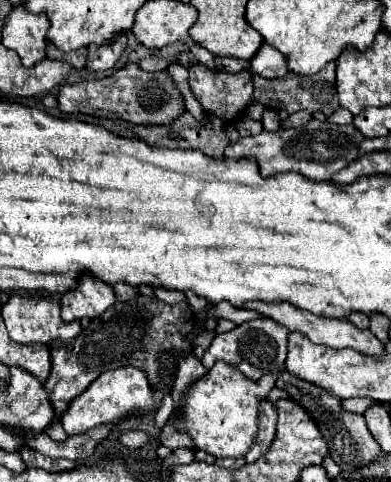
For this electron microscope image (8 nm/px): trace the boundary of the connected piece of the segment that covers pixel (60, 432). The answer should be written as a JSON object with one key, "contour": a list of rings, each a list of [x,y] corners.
{"contour":[[[54,418],[54,420],[47,425],[45,433],[47,433],[51,439],[58,442],[64,441],[68,437],[58,418]]]}

